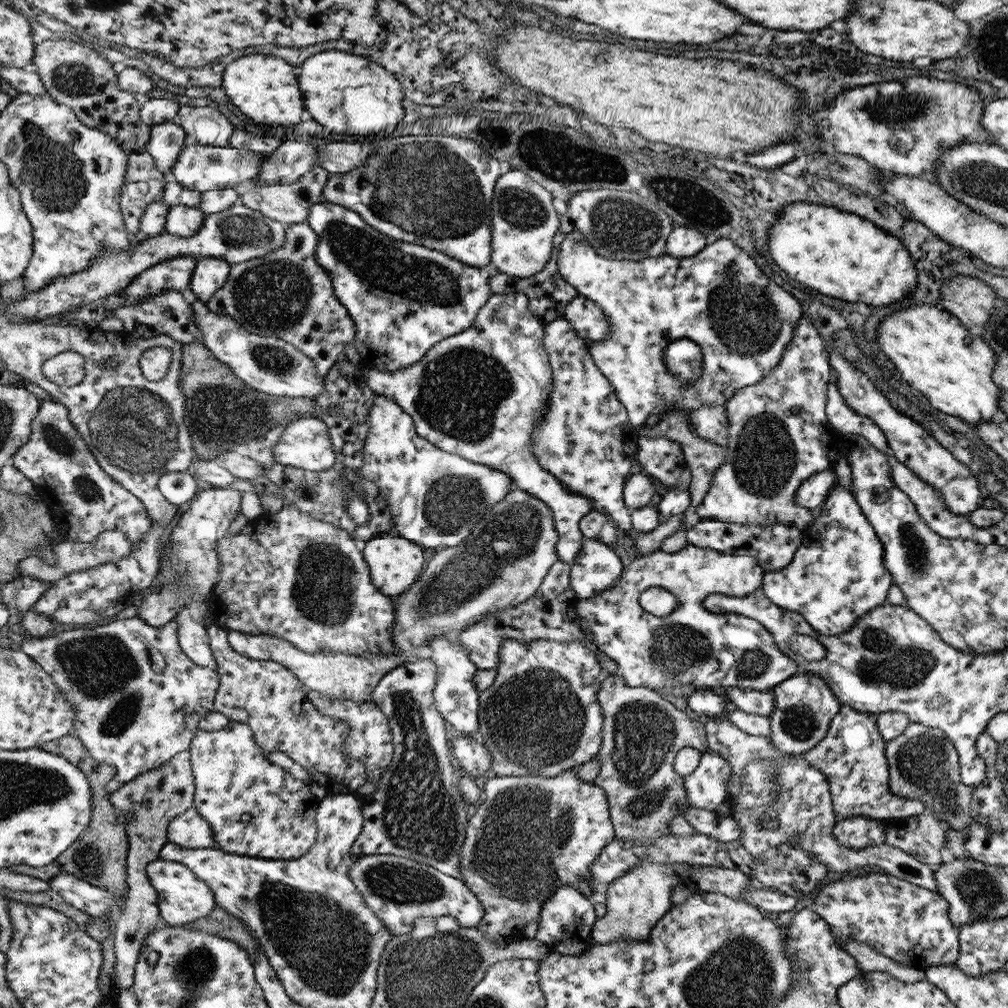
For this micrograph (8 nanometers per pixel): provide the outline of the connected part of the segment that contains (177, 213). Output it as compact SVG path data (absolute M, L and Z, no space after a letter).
M171 206L165 218L164 231L173 236L191 238L203 225L204 218L205 215L195 207Z

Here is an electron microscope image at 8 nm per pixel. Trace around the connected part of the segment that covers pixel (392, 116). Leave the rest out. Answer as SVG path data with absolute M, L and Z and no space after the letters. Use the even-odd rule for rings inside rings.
M325 50L305 58L301 64L301 90L305 90L305 110L323 128L335 134L375 134L381 130L393 130L401 122L403 88L375 62L369 62L356 52Z

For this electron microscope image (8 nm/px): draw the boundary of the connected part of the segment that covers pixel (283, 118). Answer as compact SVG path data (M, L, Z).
M247 54L245 58L237 58L225 65L221 78L221 88L226 97L254 122L263 124L297 124L299 114L303 112L301 92L297 88L297 78L293 74L293 66L285 60L264 54Z

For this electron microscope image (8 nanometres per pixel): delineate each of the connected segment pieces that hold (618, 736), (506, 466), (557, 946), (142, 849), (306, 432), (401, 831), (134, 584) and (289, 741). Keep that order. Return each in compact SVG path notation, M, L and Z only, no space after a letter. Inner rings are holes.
M614 673L597 690L604 714L599 769L593 784L601 787L608 801L608 814L615 828L613 840L621 842L654 842L668 835L670 821L688 806L683 778L676 773L673 760L684 746L705 751L705 726L689 720L681 710L659 698L653 689L625 686Z
M491 293L468 329L436 342L420 361L394 371L361 366L359 374L371 392L386 396L409 414L415 422L416 433L428 439L433 446L469 459L469 462L503 471L512 478L514 488L528 491L541 499L555 520L559 535L556 544L557 554L560 555L558 560L570 565L578 556L585 539L579 527L580 518L591 513L594 504L585 495L572 493L530 453L532 434L538 420L546 412L546 402L552 392L551 368L543 341L544 325L528 309L525 295Z
M572 886L557 887L541 905L534 938L548 947L548 952L560 955L580 955L591 943L592 926L596 922L591 903Z
M182 751L165 762L163 766L140 774L135 781L128 782L110 797L117 808L117 816L124 819L124 825L130 837L128 852L128 885L126 905L122 913L115 919L116 942L116 984L118 987L134 986L136 966L144 942L160 924L158 894L149 880L148 864L159 858L160 848L167 841L167 827L171 819L193 806L195 796L195 779L192 775L192 764L189 752ZM127 813L134 817L129 821Z
M314 416L313 418L293 418L285 423L280 437L272 448L272 453L274 464L319 472L327 470L335 462L333 448L334 442L329 434L328 426L320 418Z
M428 657L414 662L403 662L389 670L380 678L373 689L370 701L388 718L391 728L393 755L389 766L380 774L376 789L371 794L359 795L363 814L364 828L352 845L355 856L369 854L389 854L401 858L413 859L427 866L436 867L451 878L461 879L460 849L467 821L467 804L461 798L459 790L453 786L453 766L449 758L443 716L433 706L433 689L435 689L438 670Z
M153 521L152 527L144 534L142 541L136 545L132 544L132 551L129 556L101 566L94 566L87 570L72 572L69 576L52 581L50 589L44 592L44 595L34 606L34 611L61 624L88 623L89 626L92 626L99 620L111 618L111 616L119 614L121 610L125 610L125 608L129 608L134 604L137 605L143 590L153 584L153 577L158 573L157 564L159 564L160 556L157 553L157 542L161 540L162 536L162 524Z
M211 623L206 628L208 645L215 661L215 672L219 675L219 689L216 691L213 711L223 714L228 721L247 724L252 730L253 738L263 753L281 752L303 767L309 778L315 780L317 786L324 788L329 795L354 793L366 781L366 768L357 762L349 760L343 754L344 738L348 736L349 728L345 722L329 718L327 713L317 709L314 702L306 700L307 690L288 669L277 662L258 661L241 656L227 642L226 629Z

